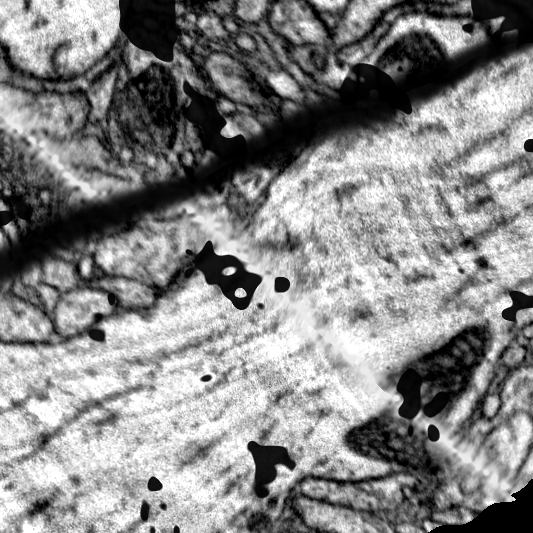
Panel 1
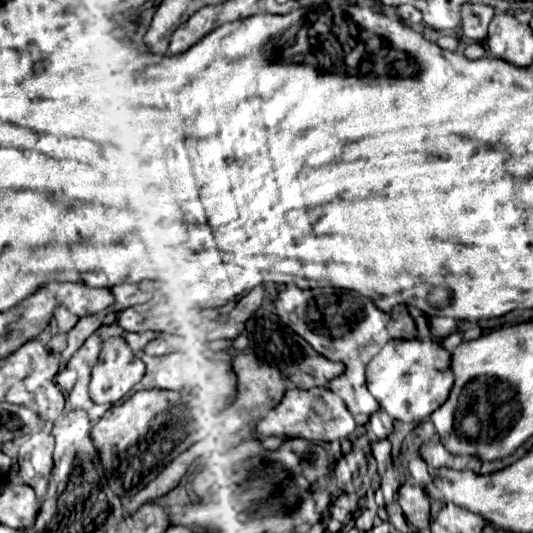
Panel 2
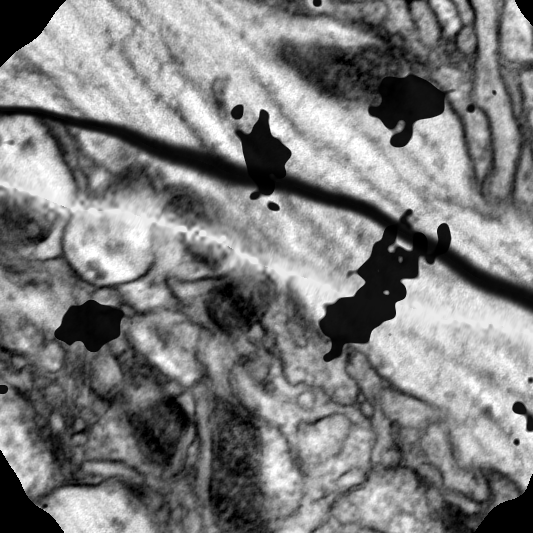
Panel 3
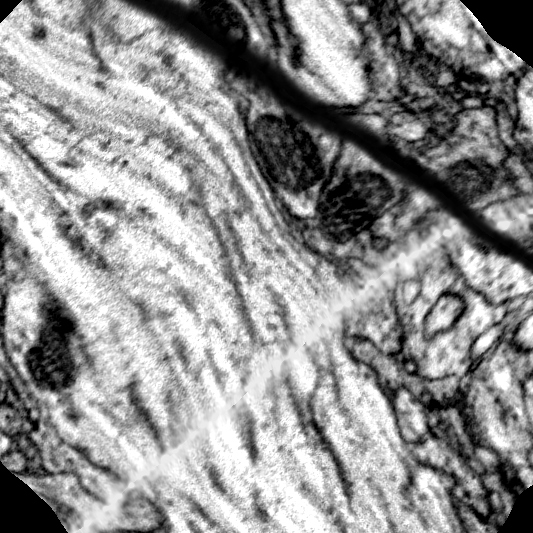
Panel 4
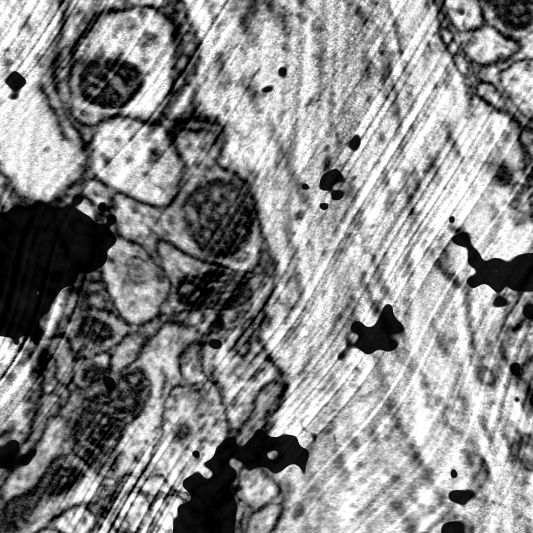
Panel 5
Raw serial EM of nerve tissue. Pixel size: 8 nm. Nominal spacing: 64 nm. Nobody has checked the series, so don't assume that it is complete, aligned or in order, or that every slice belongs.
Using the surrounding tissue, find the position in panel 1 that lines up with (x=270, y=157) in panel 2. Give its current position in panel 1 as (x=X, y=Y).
(x=326, y=359)

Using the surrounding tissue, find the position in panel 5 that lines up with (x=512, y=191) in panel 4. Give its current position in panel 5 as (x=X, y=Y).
(x=73, y=364)

